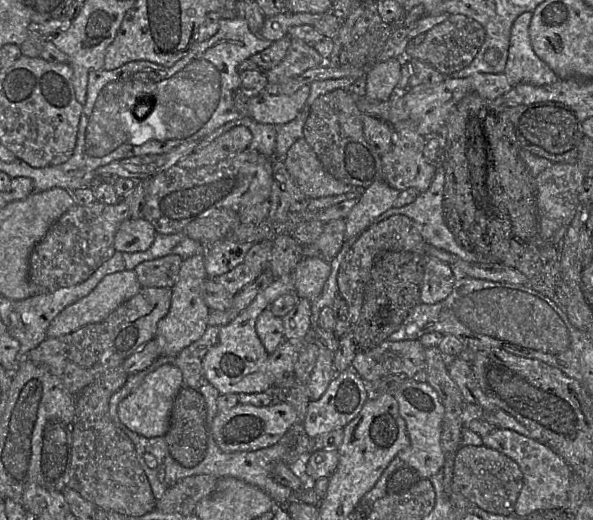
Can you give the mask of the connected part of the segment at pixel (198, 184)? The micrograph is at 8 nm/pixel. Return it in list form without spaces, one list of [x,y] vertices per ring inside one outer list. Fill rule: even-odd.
[[[245,149],[216,164],[199,168],[186,169],[173,165],[164,172],[151,177],[150,186],[146,194],[144,218],[153,225],[156,233],[182,233],[191,221],[208,215],[214,209],[225,207],[238,213],[241,208],[252,207],[269,200],[272,184],[273,158],[250,149]]]

